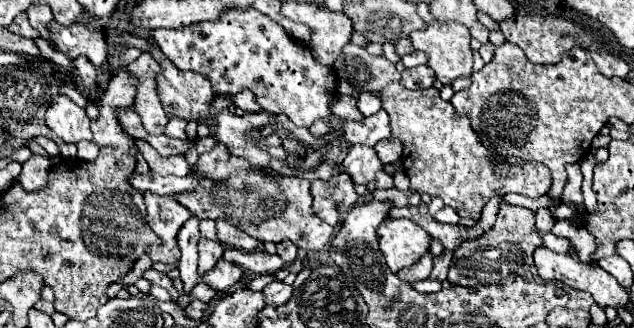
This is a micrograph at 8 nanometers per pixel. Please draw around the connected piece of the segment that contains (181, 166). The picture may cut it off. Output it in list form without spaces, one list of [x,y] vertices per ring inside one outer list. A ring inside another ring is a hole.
[[[138,142],[138,150],[144,156],[144,160],[148,162],[150,170],[156,174],[186,176],[190,172],[190,166],[184,156],[160,156],[160,154],[156,154],[156,150],[152,146],[148,146],[148,142]]]

